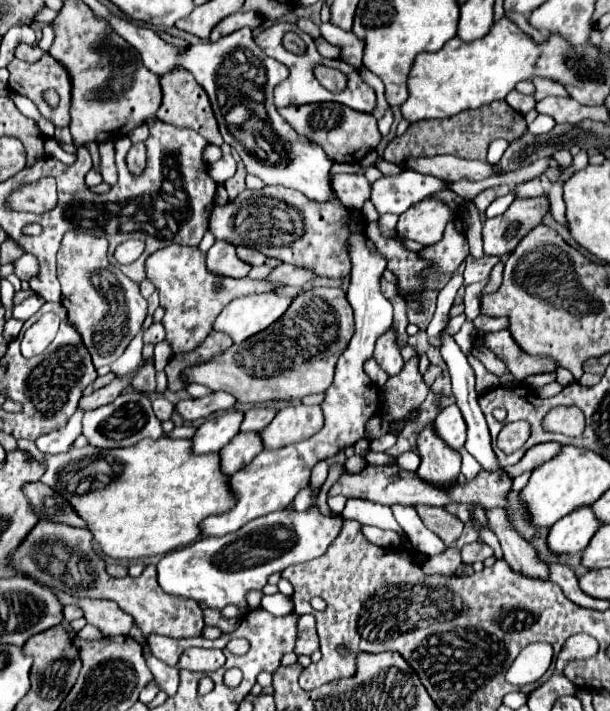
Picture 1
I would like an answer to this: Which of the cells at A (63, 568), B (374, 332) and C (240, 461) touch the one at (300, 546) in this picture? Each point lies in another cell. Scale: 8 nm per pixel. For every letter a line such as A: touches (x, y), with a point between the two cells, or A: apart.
A: touches (172, 594)
B: touches (245, 524)
C: apart

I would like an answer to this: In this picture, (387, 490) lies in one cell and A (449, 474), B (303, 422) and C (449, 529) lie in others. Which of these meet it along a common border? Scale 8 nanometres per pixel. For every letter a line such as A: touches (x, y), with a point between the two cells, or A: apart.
A: touches (427, 483)
B: apart
C: touches (428, 505)

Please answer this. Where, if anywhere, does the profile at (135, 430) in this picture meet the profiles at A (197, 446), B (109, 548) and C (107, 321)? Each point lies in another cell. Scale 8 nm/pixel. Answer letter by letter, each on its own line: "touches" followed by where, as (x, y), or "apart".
A: apart
B: touches (125, 446)
C: apart

